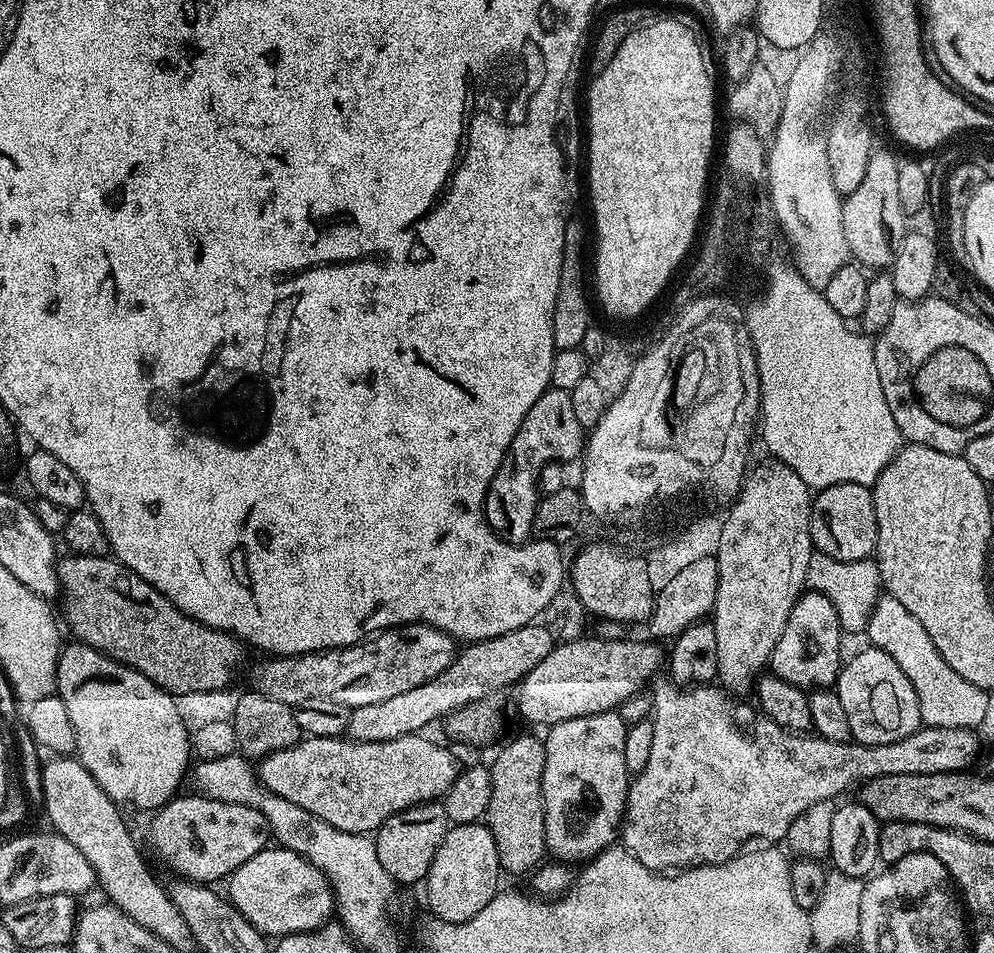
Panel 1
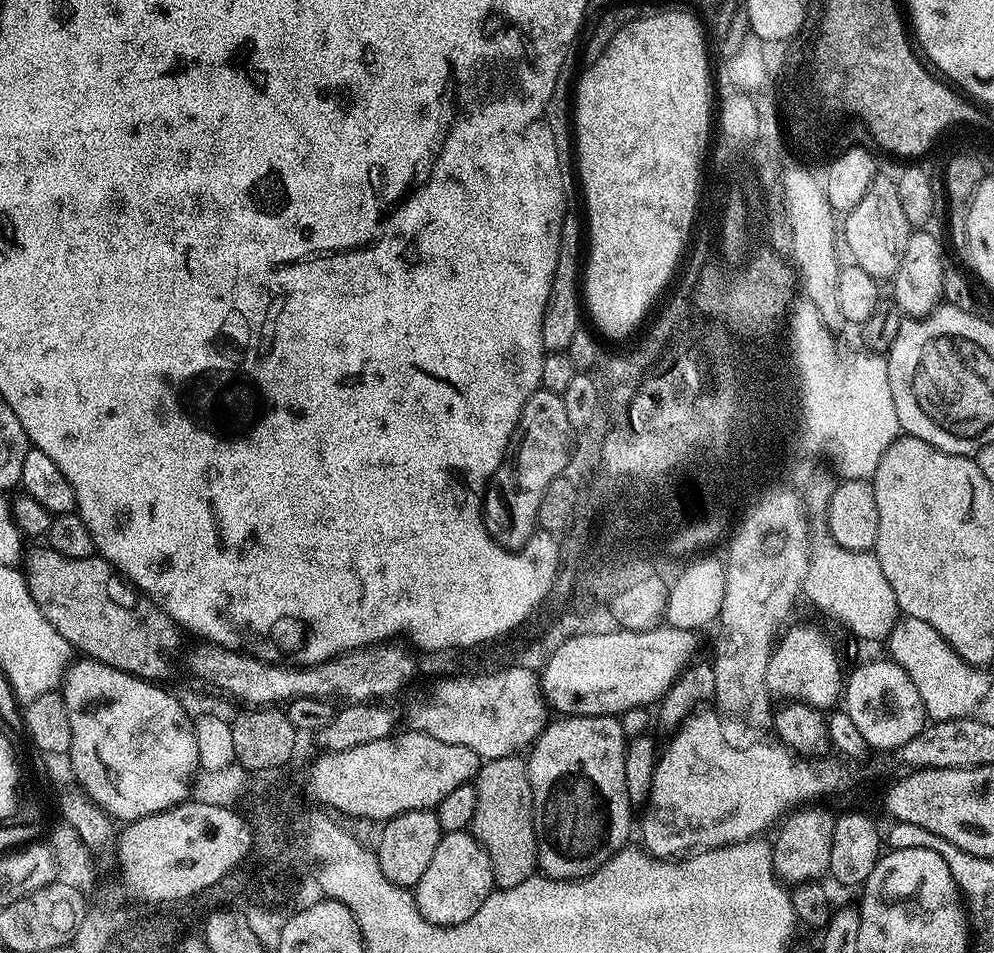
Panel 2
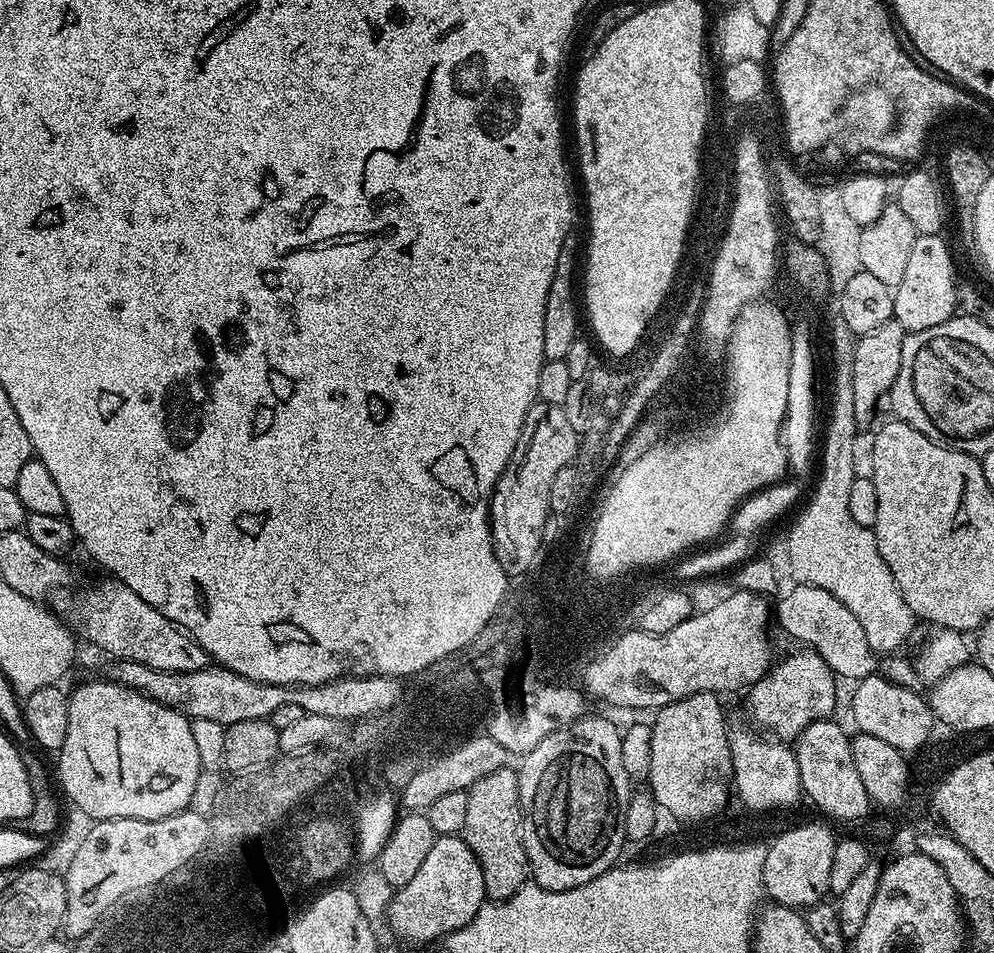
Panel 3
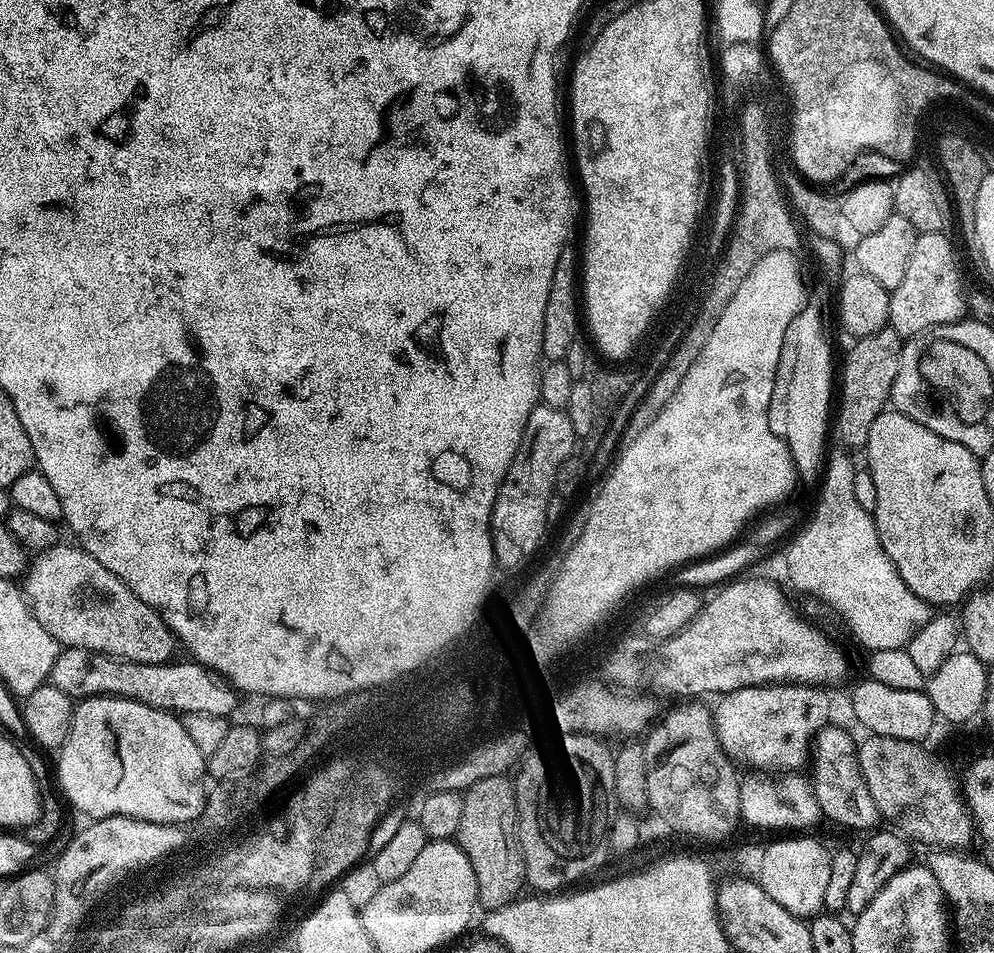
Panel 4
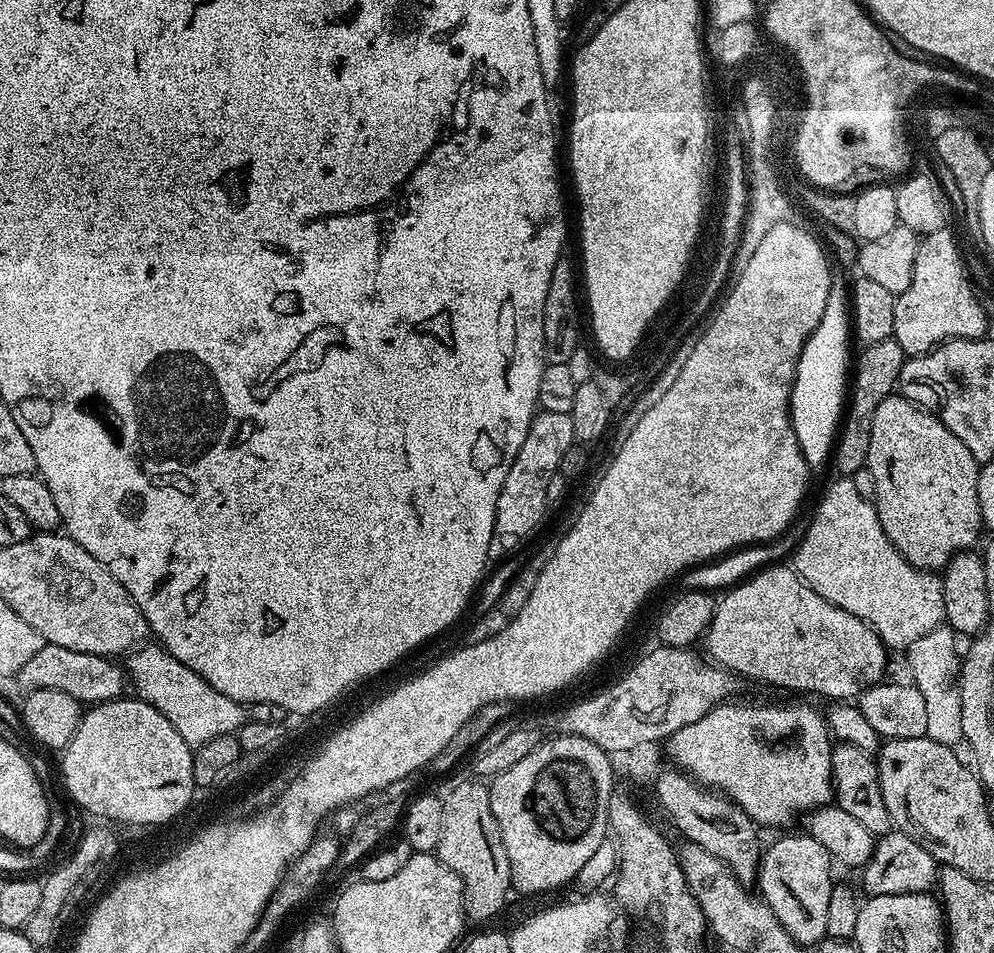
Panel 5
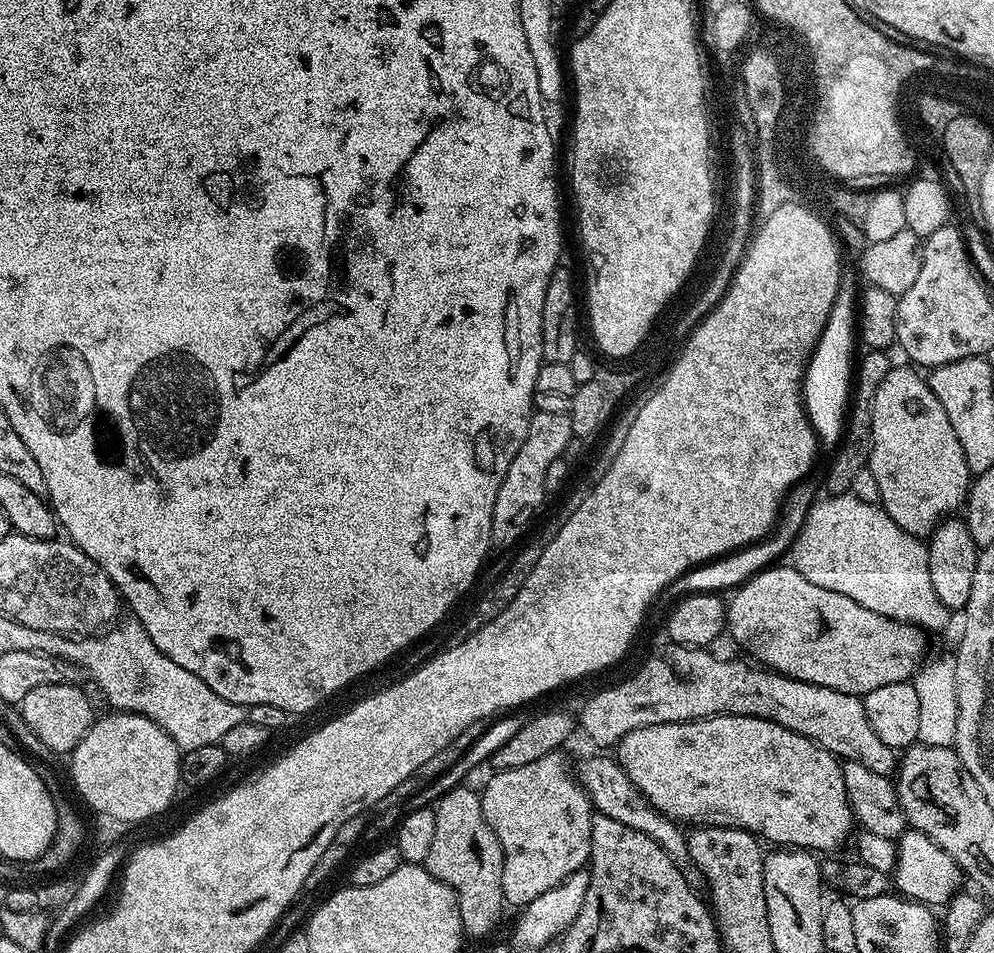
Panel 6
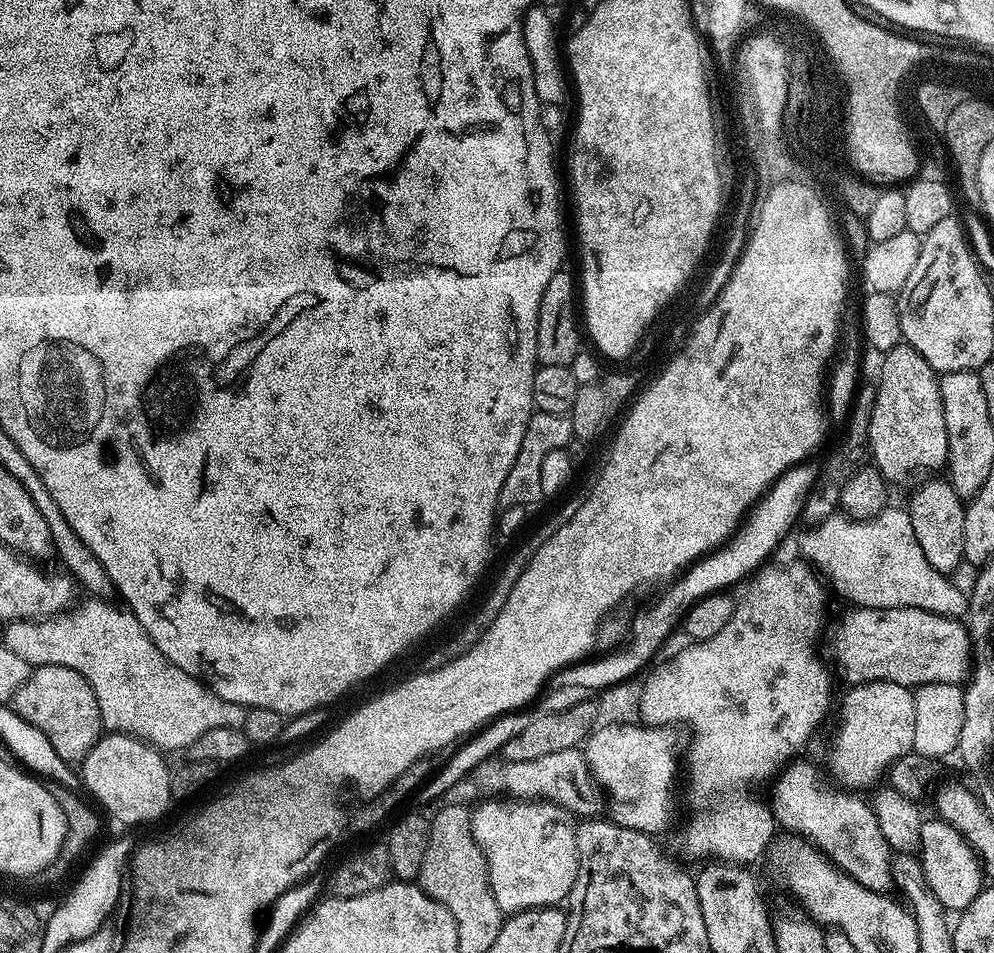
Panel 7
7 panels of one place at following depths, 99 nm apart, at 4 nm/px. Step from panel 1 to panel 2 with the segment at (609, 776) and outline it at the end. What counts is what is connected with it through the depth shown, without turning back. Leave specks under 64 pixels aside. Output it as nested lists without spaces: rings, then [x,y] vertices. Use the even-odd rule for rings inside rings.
[[[564,716],[556,719],[560,720],[545,723],[543,732],[526,756],[532,791],[536,862],[539,871],[551,880],[581,880],[625,847],[629,843],[628,835],[634,832],[634,805],[628,796],[624,765],[626,737],[615,716]]]

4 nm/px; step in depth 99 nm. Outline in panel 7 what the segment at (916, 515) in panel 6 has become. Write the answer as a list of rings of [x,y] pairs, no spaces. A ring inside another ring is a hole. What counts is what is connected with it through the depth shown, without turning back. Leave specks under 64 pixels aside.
[[[903,342],[883,353],[880,380],[875,381],[876,401],[870,414],[868,447],[871,463],[889,485],[927,481],[948,463],[946,414],[942,414],[942,394],[938,374],[909,344]]]

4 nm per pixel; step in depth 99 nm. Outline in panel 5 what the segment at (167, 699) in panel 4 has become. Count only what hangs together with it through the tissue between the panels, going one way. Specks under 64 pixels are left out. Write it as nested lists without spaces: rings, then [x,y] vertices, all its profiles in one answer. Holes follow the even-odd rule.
[[[41,643],[38,654],[22,666],[14,677],[24,687],[25,693],[34,690],[62,690],[62,694],[70,694],[82,706],[93,704],[105,704],[107,700],[118,700],[125,695],[126,672],[120,668],[115,659],[98,654],[86,654],[82,650],[66,650],[66,646],[54,646],[53,644]]]

